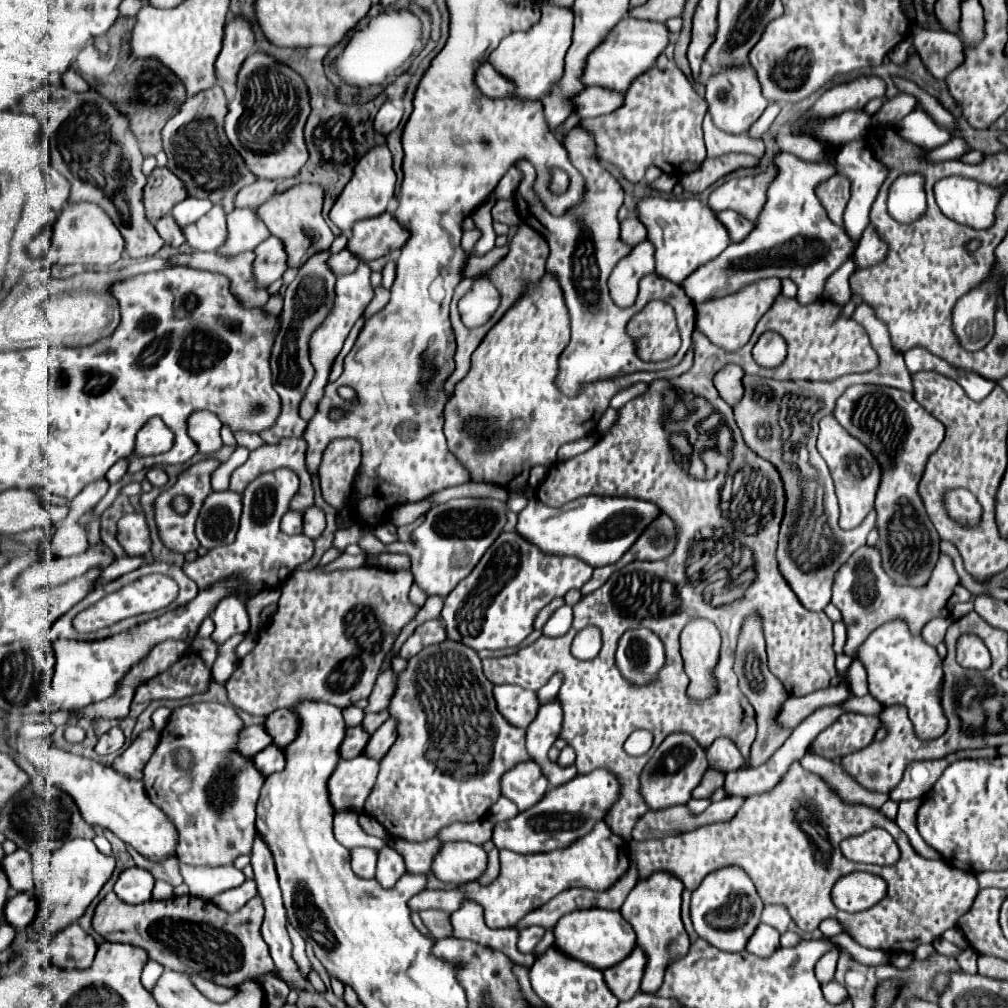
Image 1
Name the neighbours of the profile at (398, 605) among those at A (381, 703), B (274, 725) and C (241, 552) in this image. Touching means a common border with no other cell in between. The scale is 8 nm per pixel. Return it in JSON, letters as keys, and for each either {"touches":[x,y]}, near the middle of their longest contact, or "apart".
{"A":{"touches":[373,686]},"B":{"touches":[277,709]},"C":{"touches":[287,577]}}

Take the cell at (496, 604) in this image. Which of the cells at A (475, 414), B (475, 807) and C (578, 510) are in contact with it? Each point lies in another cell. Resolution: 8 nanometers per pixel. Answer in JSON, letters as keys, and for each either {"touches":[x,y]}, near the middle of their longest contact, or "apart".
{"A":"apart","B":{"touches":[463,642]},"C":{"touches":[552,554]}}

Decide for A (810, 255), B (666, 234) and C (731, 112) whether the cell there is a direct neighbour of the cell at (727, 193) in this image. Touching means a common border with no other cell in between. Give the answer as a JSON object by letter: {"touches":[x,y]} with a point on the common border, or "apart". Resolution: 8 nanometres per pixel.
{"A":{"touches":[765,192]},"B":{"touches":[710,208]},"C":"apart"}

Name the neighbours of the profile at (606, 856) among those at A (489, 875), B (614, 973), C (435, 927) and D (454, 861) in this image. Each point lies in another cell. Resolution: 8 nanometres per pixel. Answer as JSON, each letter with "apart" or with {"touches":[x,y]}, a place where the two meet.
{"A":{"touches":[496,876]},"B":"apart","C":{"touches":[436,908]},"D":{"touches":[466,882]}}

